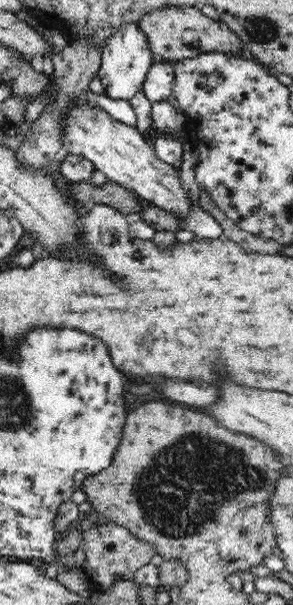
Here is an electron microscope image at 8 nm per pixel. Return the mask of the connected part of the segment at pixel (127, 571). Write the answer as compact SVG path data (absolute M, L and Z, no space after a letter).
M106 522L104 525L93 526L81 533L83 550L86 555L84 570L96 587L111 587L117 582L131 582L134 573L144 565L151 564L155 557L153 548L137 539L128 529Z

